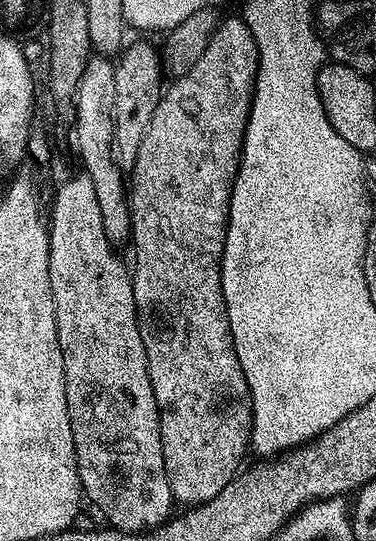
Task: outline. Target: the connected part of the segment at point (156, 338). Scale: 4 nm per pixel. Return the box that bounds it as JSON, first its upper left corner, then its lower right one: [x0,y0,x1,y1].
[128,18,258,505]

